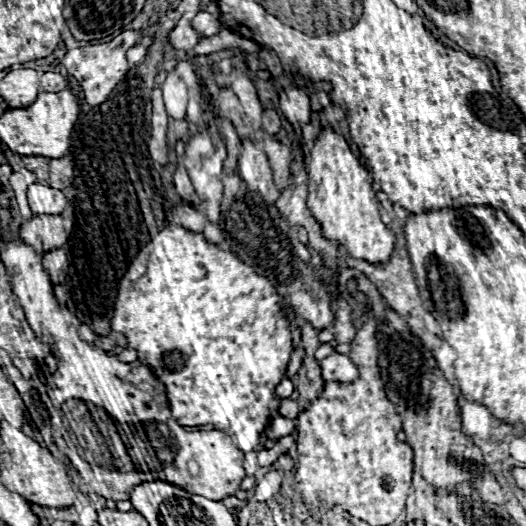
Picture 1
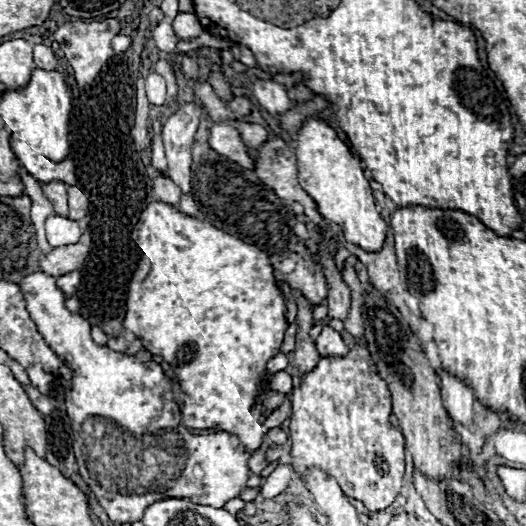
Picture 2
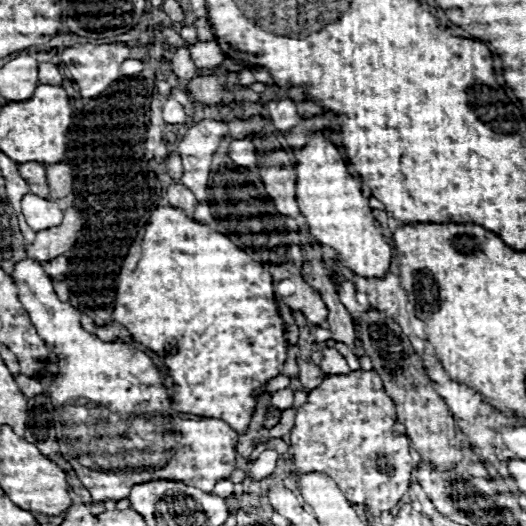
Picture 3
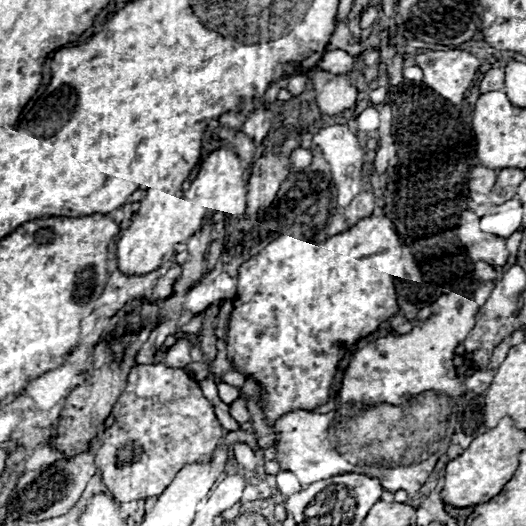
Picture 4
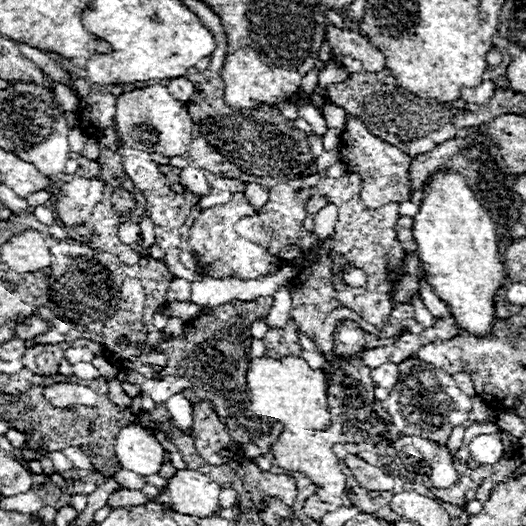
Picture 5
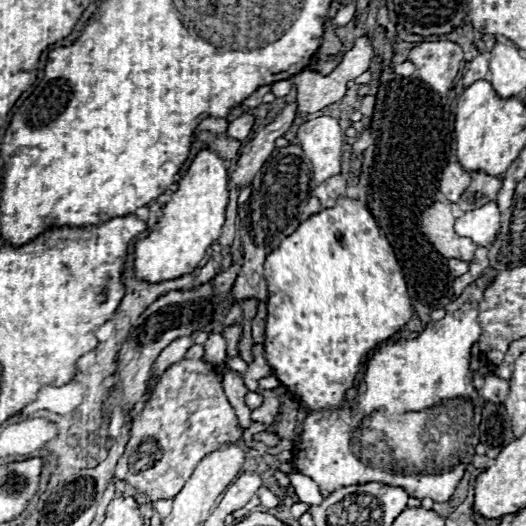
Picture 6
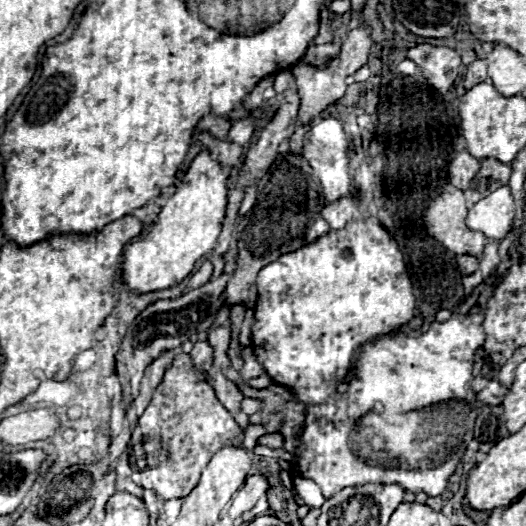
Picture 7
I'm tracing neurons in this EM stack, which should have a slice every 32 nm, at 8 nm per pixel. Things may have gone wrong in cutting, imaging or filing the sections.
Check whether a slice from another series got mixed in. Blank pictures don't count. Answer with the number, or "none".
5

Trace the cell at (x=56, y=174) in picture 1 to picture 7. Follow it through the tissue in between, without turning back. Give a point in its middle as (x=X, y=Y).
(x=461, y=169)

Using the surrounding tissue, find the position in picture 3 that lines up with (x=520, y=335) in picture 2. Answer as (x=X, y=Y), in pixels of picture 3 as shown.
(x=523, y=352)

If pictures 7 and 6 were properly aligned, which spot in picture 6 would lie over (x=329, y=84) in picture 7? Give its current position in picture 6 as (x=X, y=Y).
(x=330, y=88)

